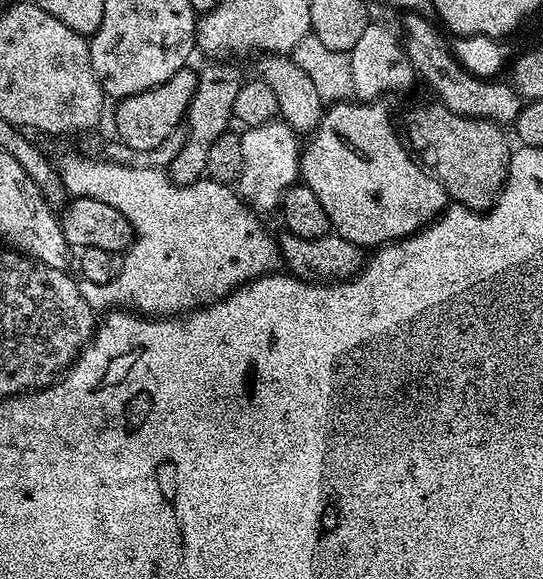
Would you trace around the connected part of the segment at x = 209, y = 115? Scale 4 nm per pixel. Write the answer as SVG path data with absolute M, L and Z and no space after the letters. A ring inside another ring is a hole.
M208 62L204 69L199 69L194 98L188 107L186 129L188 137L184 145L172 156L172 161L166 167L167 175L173 184L192 184L195 180L205 179L206 160L214 142L229 129L234 110L234 98L242 83L242 75L232 62Z

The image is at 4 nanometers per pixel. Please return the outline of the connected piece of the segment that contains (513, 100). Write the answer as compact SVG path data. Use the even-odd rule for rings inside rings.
M408 14L403 17L408 31L406 51L415 68L415 75L425 80L436 91L435 99L445 104L454 114L462 114L479 120L492 120L501 126L508 126L516 119L522 107L522 97L511 83L499 84L499 79L481 79L470 73L456 60L449 41L440 37L441 29L427 16Z

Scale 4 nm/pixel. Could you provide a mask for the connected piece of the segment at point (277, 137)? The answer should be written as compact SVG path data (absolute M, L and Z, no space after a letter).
M279 118L262 126L244 128L239 133L239 138L242 148L242 167L238 181L238 195L249 209L257 213L275 213L280 207L284 193L300 180L301 141L296 141L299 140L297 133Z

